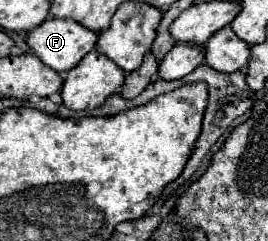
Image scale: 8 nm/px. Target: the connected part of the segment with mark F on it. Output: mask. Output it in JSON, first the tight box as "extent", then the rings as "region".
{"extent":[28,18,98,72],"region":[[[48,18],[28,32],[28,46],[52,70],[68,72],[74,68],[94,46],[98,36],[80,26],[76,20]]]}

